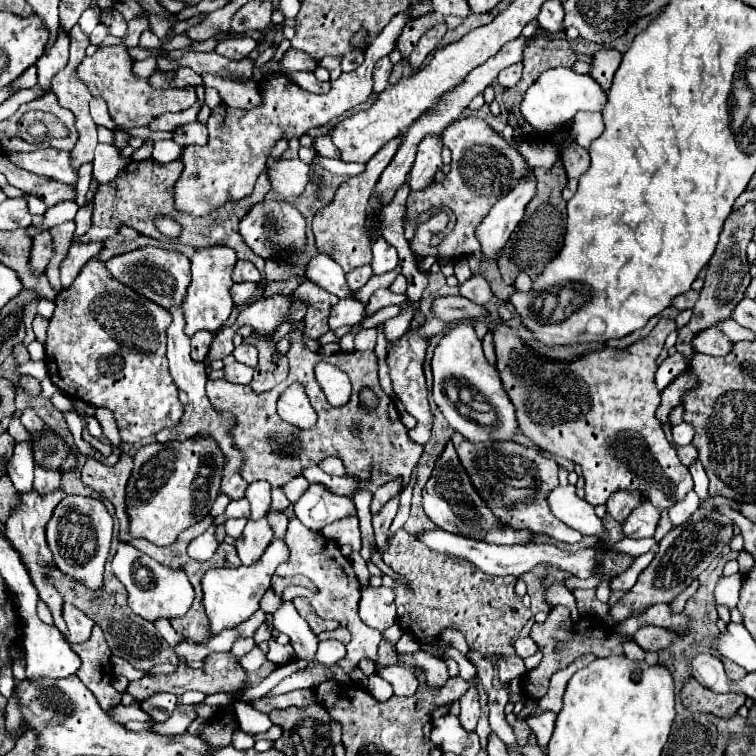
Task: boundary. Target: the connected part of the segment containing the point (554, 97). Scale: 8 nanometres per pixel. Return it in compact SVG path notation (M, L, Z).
M551 68L545 70L533 82L533 86L529 86L529 90L523 96L523 102L519 104L519 112L521 118L535 130L535 134L543 136L553 134L557 128L565 126L579 110L597 112L605 106L605 102L607 96L601 90L601 86L593 82L593 78L587 78L585 74L575 74L571 68Z

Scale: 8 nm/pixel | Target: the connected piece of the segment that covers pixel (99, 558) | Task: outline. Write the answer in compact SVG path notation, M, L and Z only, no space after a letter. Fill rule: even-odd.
M65 496L53 510L53 518L47 526L47 542L53 552L53 562L71 578L83 582L95 590L103 584L103 566L111 546L113 518L105 504L93 496Z

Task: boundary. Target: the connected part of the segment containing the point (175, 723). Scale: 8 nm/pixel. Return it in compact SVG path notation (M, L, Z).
M179 704L167 722L155 724L153 732L157 732L157 734L183 734L183 732L187 732L187 726L193 720L195 720L195 706L193 704L191 706Z

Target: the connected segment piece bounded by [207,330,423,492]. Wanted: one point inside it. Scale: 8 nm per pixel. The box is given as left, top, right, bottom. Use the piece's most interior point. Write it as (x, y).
(382, 451)

